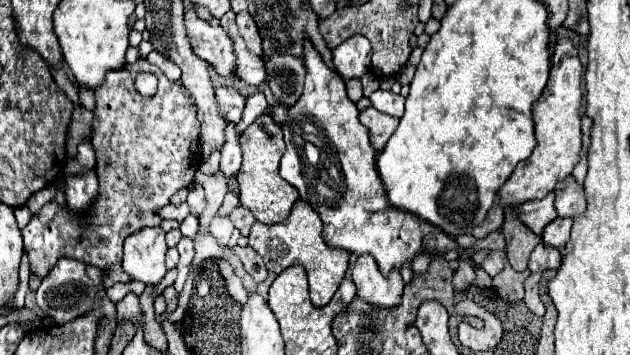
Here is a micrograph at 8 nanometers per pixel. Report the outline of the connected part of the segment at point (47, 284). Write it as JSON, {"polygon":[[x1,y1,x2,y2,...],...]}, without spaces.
{"polygon":[[60,258,44,280,31,273,29,287,30,290,36,291,36,302,42,308,42,312,46,316,50,316,56,324,72,322,74,318,80,318,80,316,96,310,98,306,104,316,112,318,116,314,116,306,110,302,110,298,106,296,104,290,98,290,98,286,94,286,94,282,86,274,86,264,76,258]]}

